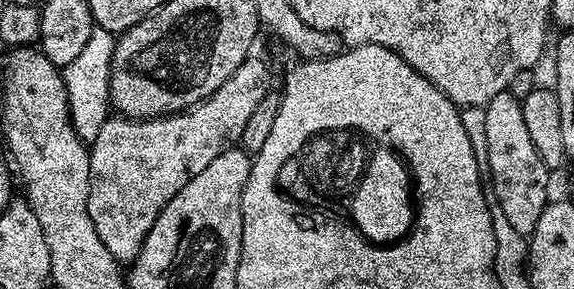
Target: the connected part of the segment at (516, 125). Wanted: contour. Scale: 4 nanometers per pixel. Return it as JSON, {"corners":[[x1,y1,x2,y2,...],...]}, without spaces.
{"corners":[[509,90,496,94,492,102,485,104,484,115,490,171,488,184,495,190,496,202,500,202,504,218,508,218,508,223,518,233,529,238,552,196,551,169,544,166,540,154,536,154,536,146,532,146,532,137,528,135,528,125,524,122,522,101,517,100]]}

